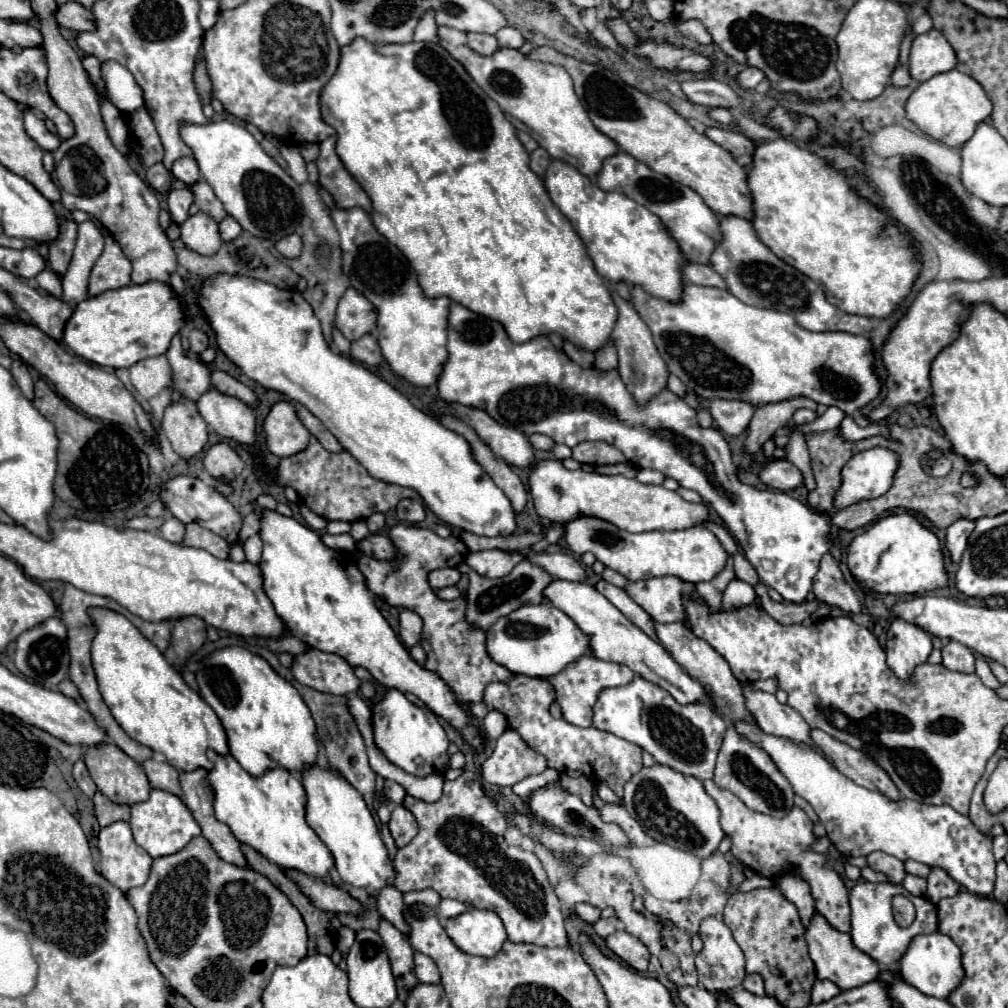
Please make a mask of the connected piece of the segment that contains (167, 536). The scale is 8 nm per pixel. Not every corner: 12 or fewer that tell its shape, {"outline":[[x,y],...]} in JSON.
{"outline":[[168,516],[160,530],[164,540],[180,544],[184,524]]}

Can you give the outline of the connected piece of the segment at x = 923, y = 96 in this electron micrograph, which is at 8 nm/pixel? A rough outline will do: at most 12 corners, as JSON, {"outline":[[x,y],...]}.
{"outline":[[958,70],[922,82],[906,116],[932,140],[964,146],[992,102]]}

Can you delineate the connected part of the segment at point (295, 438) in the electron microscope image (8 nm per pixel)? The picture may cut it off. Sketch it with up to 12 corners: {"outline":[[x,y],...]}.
{"outline":[[290,402],[264,420],[268,450],[280,458],[302,452],[310,432]]}

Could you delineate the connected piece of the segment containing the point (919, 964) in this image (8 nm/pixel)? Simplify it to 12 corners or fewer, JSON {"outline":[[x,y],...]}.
{"outline":[[940,932],[918,934],[898,974],[946,998],[964,976],[960,948]]}

